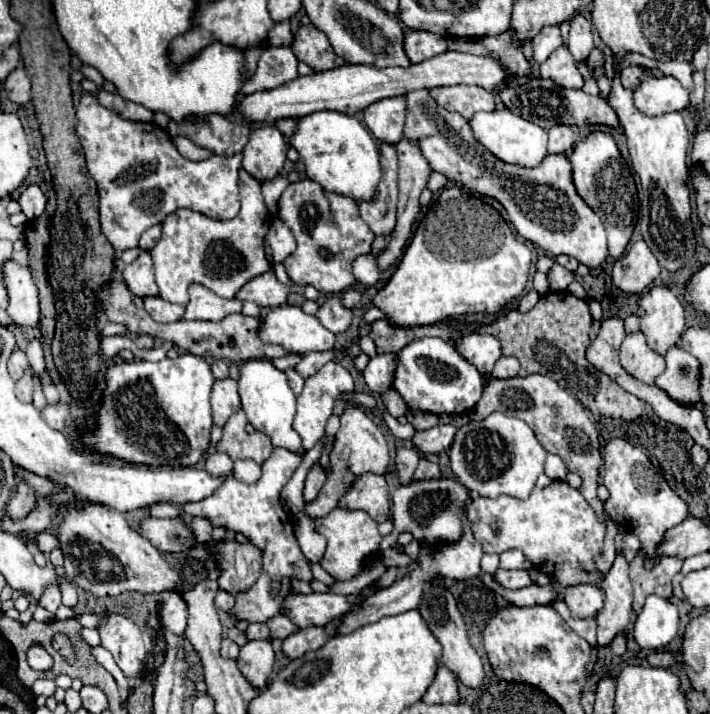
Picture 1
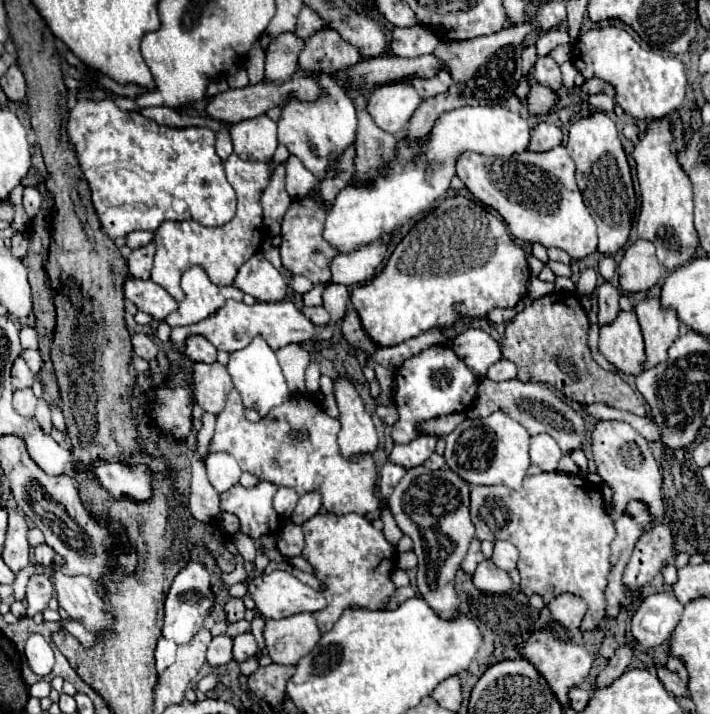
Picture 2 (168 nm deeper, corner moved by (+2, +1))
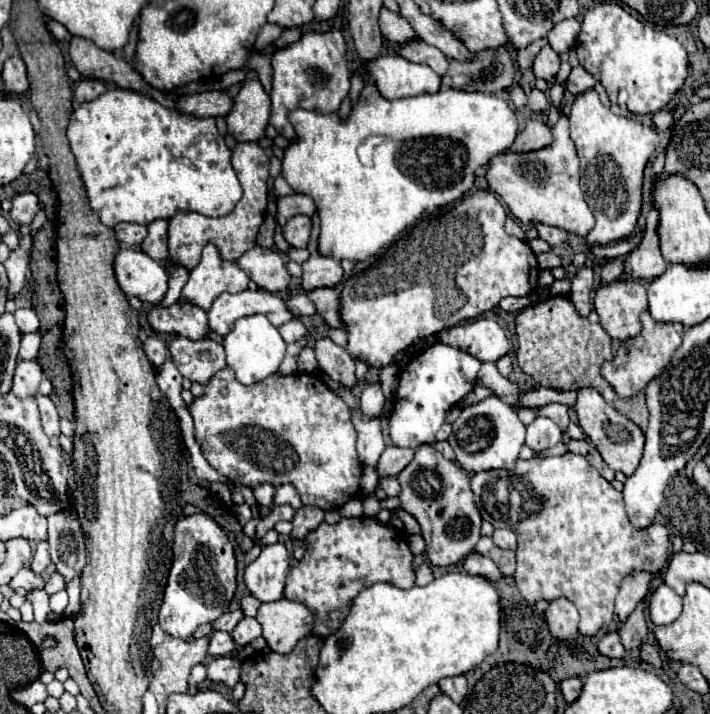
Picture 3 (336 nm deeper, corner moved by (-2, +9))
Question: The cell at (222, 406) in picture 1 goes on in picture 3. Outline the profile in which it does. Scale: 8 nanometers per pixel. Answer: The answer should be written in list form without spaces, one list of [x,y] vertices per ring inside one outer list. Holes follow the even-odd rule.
[[[176,336],[168,344],[168,350],[180,374],[192,382],[206,384],[216,372],[226,368],[224,346],[208,336],[200,340]]]

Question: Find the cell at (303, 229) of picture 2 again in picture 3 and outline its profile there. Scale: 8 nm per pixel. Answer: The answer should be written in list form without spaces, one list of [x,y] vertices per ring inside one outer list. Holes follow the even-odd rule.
[[[294,216],[282,226],[282,234],[286,242],[294,248],[306,248],[310,242],[310,218],[308,216]]]

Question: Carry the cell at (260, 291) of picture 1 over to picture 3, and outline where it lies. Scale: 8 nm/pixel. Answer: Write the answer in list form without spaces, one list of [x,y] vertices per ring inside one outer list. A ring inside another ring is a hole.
[[[254,246],[238,258],[238,266],[254,280],[262,290],[284,292],[290,284],[284,260],[278,252],[262,246]]]

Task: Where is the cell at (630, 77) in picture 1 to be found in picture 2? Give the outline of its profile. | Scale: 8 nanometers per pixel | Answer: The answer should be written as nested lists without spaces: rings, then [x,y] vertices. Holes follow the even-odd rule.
[[[592,78],[592,80],[586,80],[584,82],[584,86],[582,86],[588,94],[596,94],[596,92],[604,92],[604,94],[608,94],[608,96],[616,96],[616,88],[610,84],[610,82],[604,82],[604,80],[600,80],[600,78]]]

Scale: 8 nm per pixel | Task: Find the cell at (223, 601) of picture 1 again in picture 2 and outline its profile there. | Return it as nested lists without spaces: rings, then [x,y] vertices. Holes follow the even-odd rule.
[[[230,598],[226,604],[224,604],[224,614],[226,614],[226,620],[232,622],[232,620],[242,620],[244,618],[244,612],[246,612],[246,606],[240,598]]]

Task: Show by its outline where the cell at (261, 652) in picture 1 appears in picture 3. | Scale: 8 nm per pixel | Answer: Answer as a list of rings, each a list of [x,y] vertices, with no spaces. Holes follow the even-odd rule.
[[[244,616],[236,628],[232,630],[232,640],[238,644],[238,646],[246,646],[248,642],[252,642],[254,638],[258,638],[262,634],[262,628],[258,624],[256,618],[250,618],[250,616]]]

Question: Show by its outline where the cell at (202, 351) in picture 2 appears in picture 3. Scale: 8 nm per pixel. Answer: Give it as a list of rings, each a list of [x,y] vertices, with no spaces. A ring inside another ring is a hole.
[[[176,302],[168,308],[156,304],[148,312],[148,322],[156,332],[180,334],[192,340],[200,340],[208,336],[210,330],[206,312],[190,302]]]

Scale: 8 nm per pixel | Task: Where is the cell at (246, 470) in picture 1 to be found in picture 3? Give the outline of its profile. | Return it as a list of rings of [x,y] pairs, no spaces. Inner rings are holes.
[[[262,484],[254,490],[254,498],[258,502],[258,506],[266,506],[272,508],[274,506],[274,486],[272,484]]]

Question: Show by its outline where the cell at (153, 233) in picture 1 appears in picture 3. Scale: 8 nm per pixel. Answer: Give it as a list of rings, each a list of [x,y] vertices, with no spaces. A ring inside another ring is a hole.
[[[120,222],[114,226],[114,232],[116,232],[116,238],[120,244],[126,244],[126,246],[140,246],[142,240],[146,238],[148,230],[146,226],[142,224],[132,224],[132,222]]]

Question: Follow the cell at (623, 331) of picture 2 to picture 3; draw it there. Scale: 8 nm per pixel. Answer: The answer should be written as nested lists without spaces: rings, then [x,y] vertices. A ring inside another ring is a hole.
[[[640,280],[600,282],[594,296],[594,308],[602,328],[612,338],[632,338],[640,332],[640,314],[648,308],[646,288]]]

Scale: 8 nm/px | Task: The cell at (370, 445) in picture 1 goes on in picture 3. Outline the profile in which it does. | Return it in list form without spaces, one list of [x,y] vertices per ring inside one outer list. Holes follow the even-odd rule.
[[[318,338],[314,344],[314,354],[320,370],[326,372],[332,380],[344,384],[346,388],[352,388],[356,384],[354,360],[342,346],[334,344],[330,338]]]

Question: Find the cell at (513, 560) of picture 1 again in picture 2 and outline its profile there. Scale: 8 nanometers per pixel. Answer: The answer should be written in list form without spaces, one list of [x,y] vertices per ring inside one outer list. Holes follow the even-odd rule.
[[[498,540],[494,544],[494,554],[492,554],[492,562],[510,572],[516,568],[516,562],[518,562],[518,552],[516,552],[516,546],[512,542],[504,542],[504,540]]]

